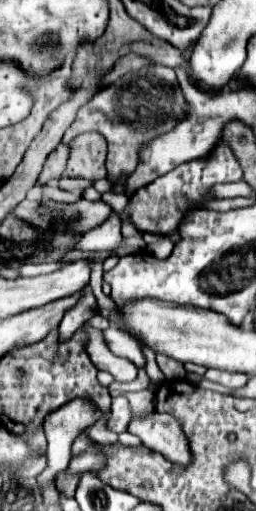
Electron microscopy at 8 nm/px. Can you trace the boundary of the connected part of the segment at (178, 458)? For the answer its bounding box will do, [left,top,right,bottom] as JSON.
[129,413,191,465]

